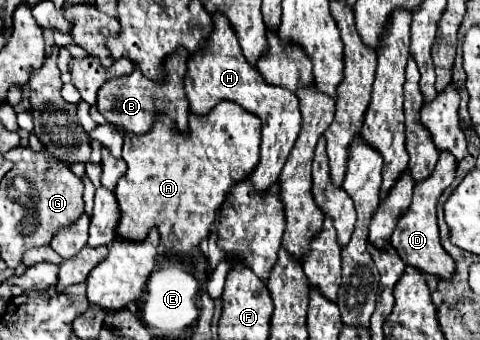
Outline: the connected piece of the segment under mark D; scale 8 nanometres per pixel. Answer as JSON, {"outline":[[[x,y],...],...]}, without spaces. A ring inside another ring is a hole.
{"outline":[[[439,153],[439,161],[437,161],[435,169],[431,171],[431,175],[427,179],[423,179],[415,185],[411,207],[399,219],[399,223],[391,235],[391,245],[397,249],[397,253],[405,261],[405,265],[411,265],[419,271],[431,273],[435,277],[443,277],[443,279],[449,279],[453,275],[455,261],[451,259],[451,255],[447,255],[447,251],[439,243],[439,227],[437,227],[435,211],[437,211],[439,195],[455,179],[455,165],[457,163],[455,163],[455,157],[451,157],[451,153]]]}

